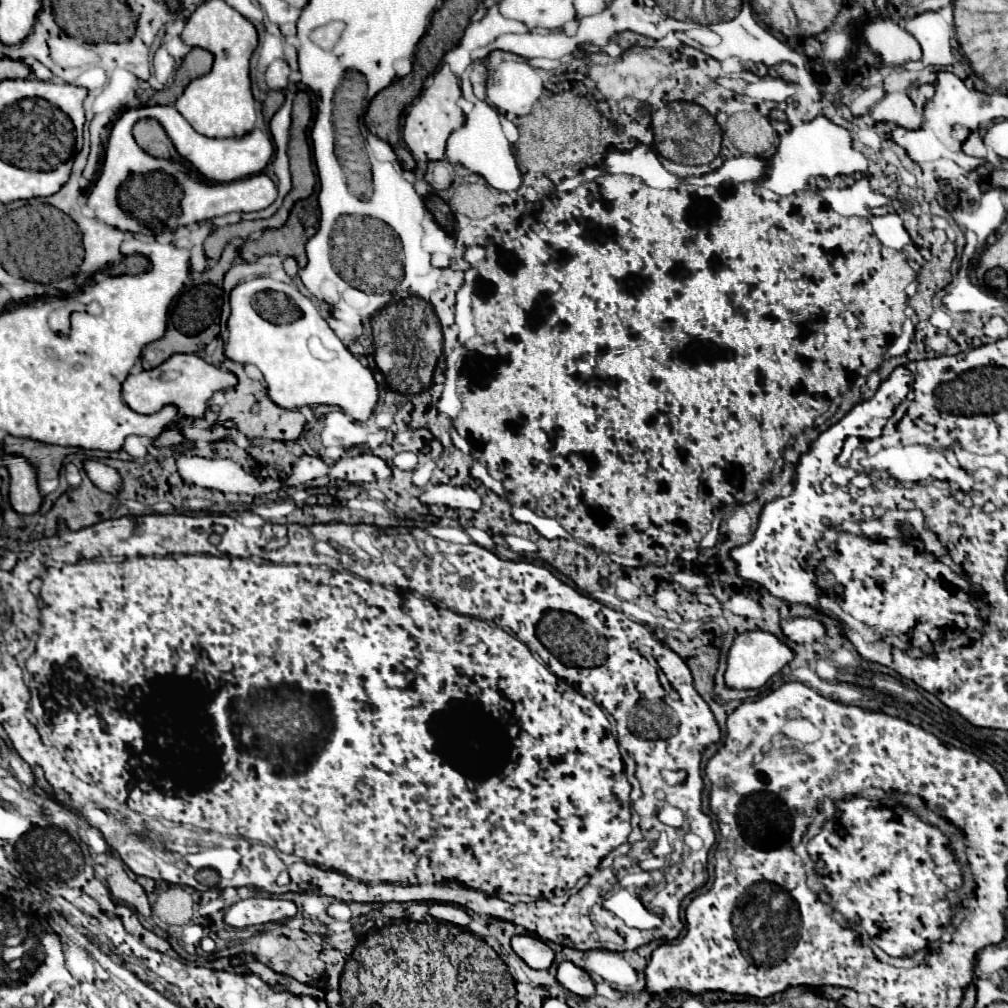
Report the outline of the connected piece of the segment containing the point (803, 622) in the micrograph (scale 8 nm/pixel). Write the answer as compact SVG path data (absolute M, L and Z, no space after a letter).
M789 618L781 624L783 634L799 644L807 644L807 642L815 642L815 640L823 640L825 638L825 624L817 618Z

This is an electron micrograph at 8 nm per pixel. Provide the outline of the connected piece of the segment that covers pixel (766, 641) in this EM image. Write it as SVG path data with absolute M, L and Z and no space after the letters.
M753 630L743 632L735 638L729 656L727 656L727 672L725 672L725 684L729 688L761 688L773 674L777 674L783 666L787 666L795 658L793 650L781 642L775 634Z

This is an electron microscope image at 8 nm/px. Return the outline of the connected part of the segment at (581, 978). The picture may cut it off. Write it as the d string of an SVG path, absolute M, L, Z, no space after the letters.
M561 962L557 966L557 982L565 990L569 990L577 996L593 996L595 994L595 986L593 986L591 978L587 976L587 972L573 966L571 962Z

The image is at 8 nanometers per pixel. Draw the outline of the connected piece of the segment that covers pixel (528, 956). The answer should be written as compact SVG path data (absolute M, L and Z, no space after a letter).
M513 936L511 948L527 966L535 970L547 970L553 962L553 950L535 936Z

